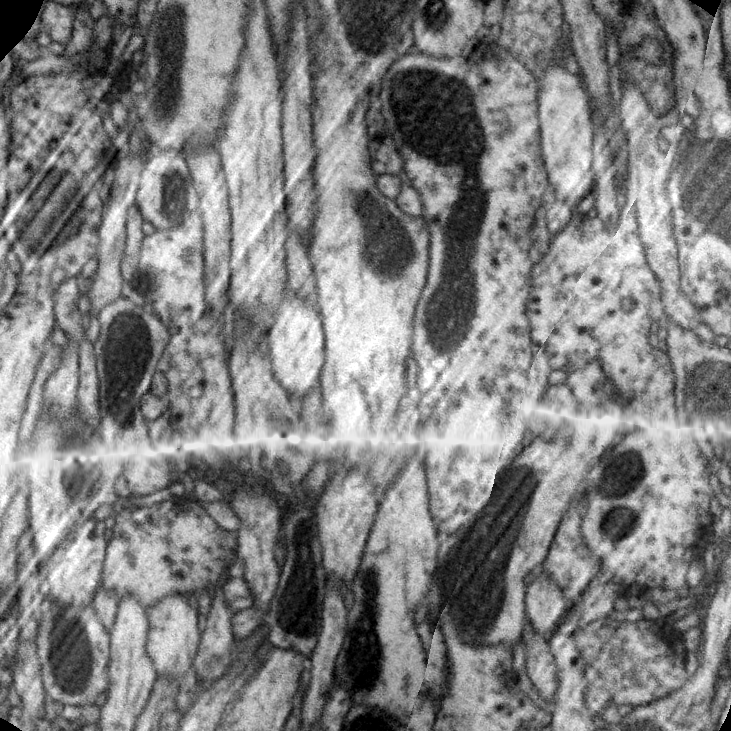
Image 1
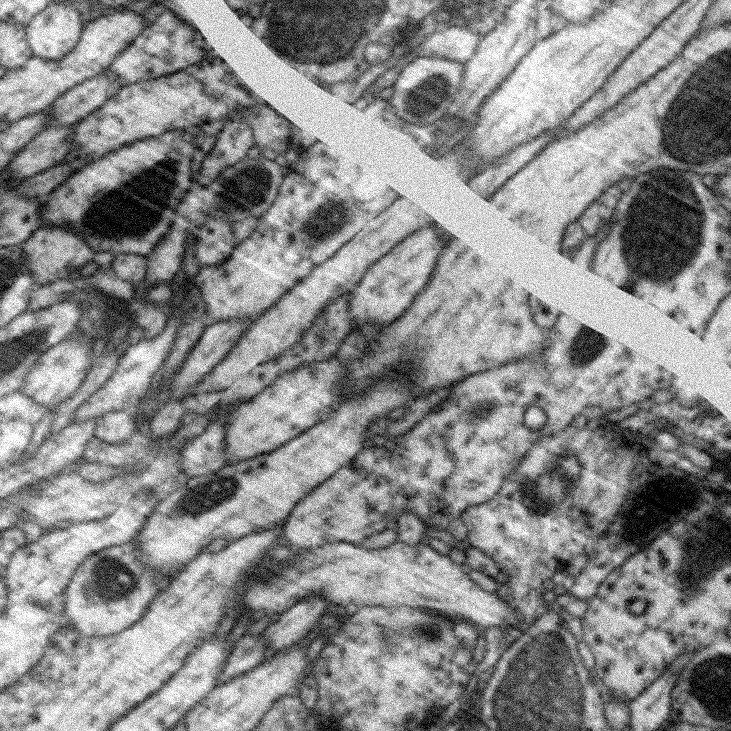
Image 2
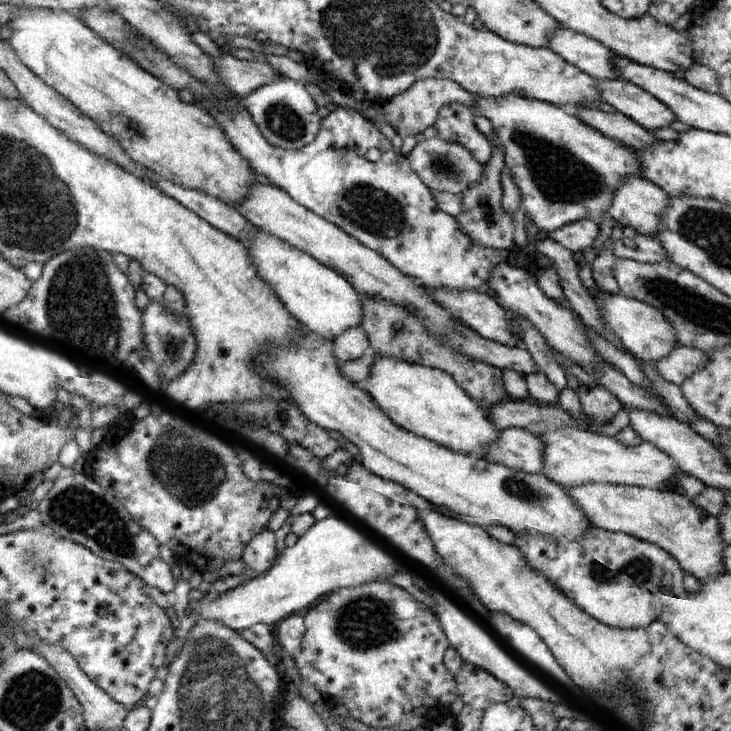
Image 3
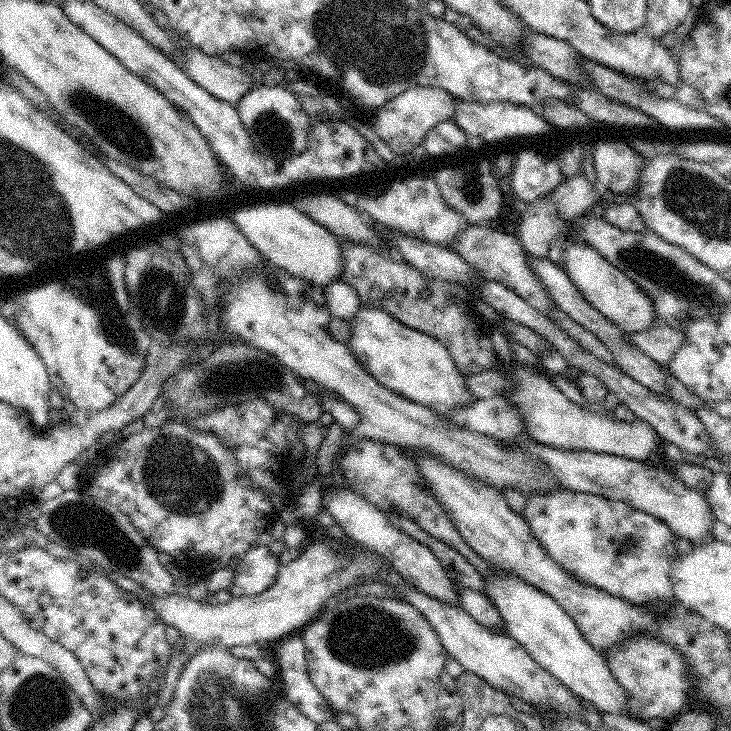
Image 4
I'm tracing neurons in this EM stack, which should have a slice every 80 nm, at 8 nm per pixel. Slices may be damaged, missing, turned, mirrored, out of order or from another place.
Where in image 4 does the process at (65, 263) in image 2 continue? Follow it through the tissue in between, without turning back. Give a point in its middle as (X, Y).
(615, 167)

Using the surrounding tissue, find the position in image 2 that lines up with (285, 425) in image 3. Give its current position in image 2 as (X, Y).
(442, 400)

